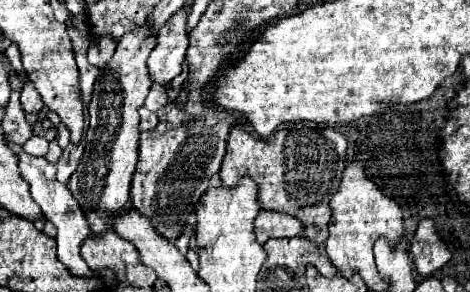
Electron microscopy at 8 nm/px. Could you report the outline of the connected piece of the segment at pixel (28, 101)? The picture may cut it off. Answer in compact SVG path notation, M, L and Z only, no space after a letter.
M25 81L23 89L21 89L21 105L25 113L33 113L33 111L41 111L43 101L39 97L39 93L33 89L33 83Z

